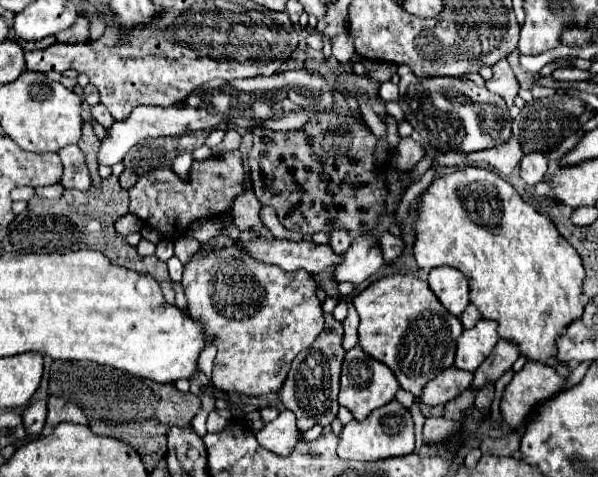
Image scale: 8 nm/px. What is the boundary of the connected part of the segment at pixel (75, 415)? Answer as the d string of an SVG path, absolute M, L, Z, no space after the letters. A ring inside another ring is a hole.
M51 396L49 398L49 414L47 414L47 422L45 422L45 428L41 434L51 434L53 428L61 422L75 422L75 424L87 424L89 420L85 418L85 414L81 414L81 410L77 406L73 406L73 402L67 402L63 398L55 398Z

